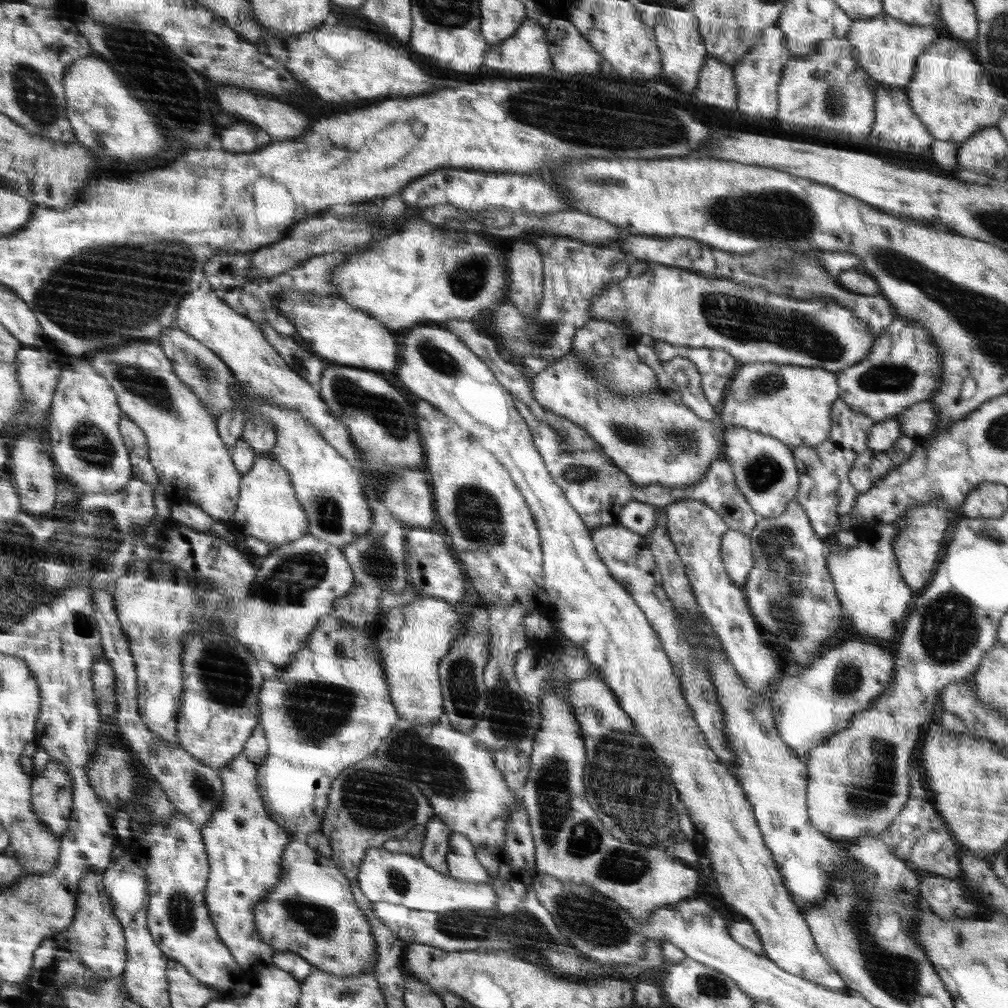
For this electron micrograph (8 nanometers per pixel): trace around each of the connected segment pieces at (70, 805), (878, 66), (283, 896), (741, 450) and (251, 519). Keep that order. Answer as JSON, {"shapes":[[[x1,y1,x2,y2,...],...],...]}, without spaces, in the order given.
{"shapes":[[[53,759,44,769,44,774,36,777,32,789,34,811,58,837,63,838,70,829,76,800,70,767,60,759]],[[888,13,856,19,845,36,855,48,855,57,873,80,899,89,906,88,915,76,920,55,931,46,938,32,932,26,909,25]],[[292,840,291,844,284,850,282,862,282,878,280,882,276,884,276,888,272,893,267,895,267,898,256,908,256,924,258,932,260,933,261,940,270,943,275,948,274,952,278,951,294,951,295,954,302,956,307,962,310,962,316,970,322,973,332,974,334,976,356,976,364,974,376,975,375,968,377,961,379,960,379,953,375,950,376,937,373,936,373,930,371,922,368,920,367,914,363,912,360,905,355,900,354,893,351,890,351,881,348,880,348,876,344,875,344,872,329,858,320,854,316,849,312,849,307,843]],[[727,426,724,457,730,463,736,487,759,518,782,515,792,500,797,499,800,472,796,468,794,451,768,434,744,426]],[[266,455,259,457,243,476,244,488,240,488,238,512,231,523,228,523,238,540,258,537,270,550,277,550,283,544,294,542,308,533,308,515,296,498,290,474,284,469,284,465]]]}

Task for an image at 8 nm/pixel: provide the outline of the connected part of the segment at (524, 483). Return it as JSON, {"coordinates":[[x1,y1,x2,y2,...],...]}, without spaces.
{"coordinates":[[422,321,404,328,398,341,399,364,395,374,406,388,410,388,408,393,411,397,430,401,434,407,440,409,440,412,452,417,452,420,478,440,483,449,488,449,510,470,512,481,524,496,536,521,542,550,544,590,548,602,552,605,554,622,568,640,585,650,585,655,592,665,604,673,604,681,615,692,620,707,631,717,640,736,654,746,655,752,667,764,671,778,679,788,679,798,684,801,685,812,694,823,693,843,700,849,699,854,708,857,712,862,712,877,716,880,725,904,744,915,756,928,764,948,764,956,774,961,780,968,832,990,847,987,843,977,831,968,830,962,816,947,806,918,784,886,779,866,772,859,772,851,764,843,763,834,752,811,752,804,746,799,744,789,707,743,684,696,682,680,674,671,670,656,664,652,658,633,652,628,646,613,636,603,631,593,615,580,607,564,599,556,595,541,592,540,591,530,587,528,583,517,579,516,566,494,552,480,542,454,532,441,531,430,515,406,510,390,496,379,492,368,480,359,476,352,468,348,464,340,460,340,450,329,444,329,438,323,434,324,434,321]]}

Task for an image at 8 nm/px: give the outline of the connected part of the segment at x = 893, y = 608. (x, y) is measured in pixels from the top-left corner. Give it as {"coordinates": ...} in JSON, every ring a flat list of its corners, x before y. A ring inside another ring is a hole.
{"coordinates":[[881,524,876,533,867,540,862,540,858,546,842,551,838,542,831,539,827,542,827,564,835,580,836,594,848,613,852,626,864,638,871,642,892,642,908,619,908,606,912,604,914,590,903,579,896,549,893,548,894,536,898,536,898,525]]}

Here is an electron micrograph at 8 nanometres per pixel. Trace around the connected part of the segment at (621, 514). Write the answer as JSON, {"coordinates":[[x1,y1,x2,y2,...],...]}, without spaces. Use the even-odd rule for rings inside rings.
{"coordinates":[[631,501,617,508,616,519,632,532,639,533,641,537,644,537,648,531,652,531,656,527,658,512,656,506]]}

